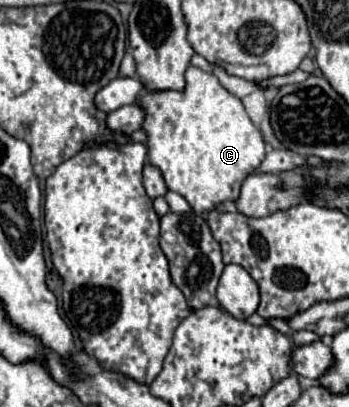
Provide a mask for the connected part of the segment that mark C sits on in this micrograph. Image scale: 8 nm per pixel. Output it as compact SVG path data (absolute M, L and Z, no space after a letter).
M191 65L185 71L185 87L181 91L145 91L135 99L135 105L145 111L141 129L147 133L147 161L163 173L171 191L189 201L195 213L211 211L223 201L235 201L243 179L265 159L263 137L245 113L241 99L229 93L213 73L205 73Z

